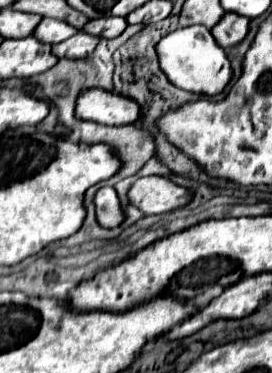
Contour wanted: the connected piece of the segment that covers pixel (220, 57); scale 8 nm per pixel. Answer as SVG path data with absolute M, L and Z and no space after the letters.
M205 26L179 28L167 34L157 44L157 54L159 54L161 70L165 72L167 80L181 90L187 90L193 94L217 96L231 82L231 76L233 76L231 62L227 60L225 50L215 42L213 34Z

